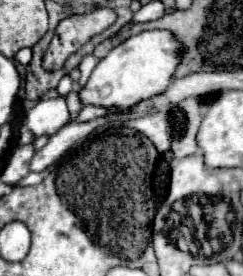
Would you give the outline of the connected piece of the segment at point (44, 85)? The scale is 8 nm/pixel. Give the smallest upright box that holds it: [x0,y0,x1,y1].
[26,30,82,100]

